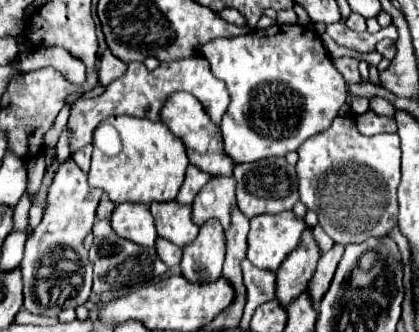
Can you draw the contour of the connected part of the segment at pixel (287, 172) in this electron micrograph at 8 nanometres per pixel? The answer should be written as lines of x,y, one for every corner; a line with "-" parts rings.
264,158
252,164
236,164
234,178
238,182
236,186
238,208
248,218
264,214
264,212
278,214
278,212
290,210
298,202
298,176
294,166
290,166
284,158

